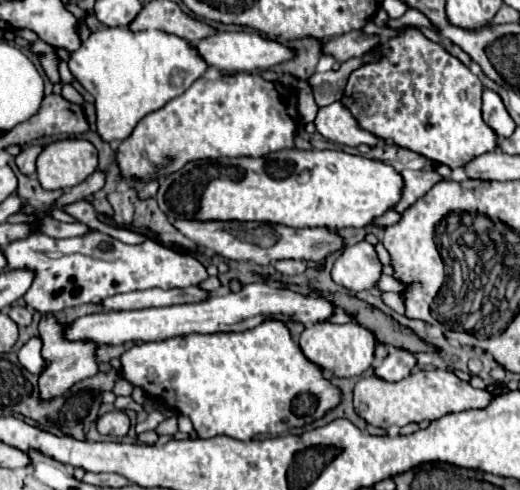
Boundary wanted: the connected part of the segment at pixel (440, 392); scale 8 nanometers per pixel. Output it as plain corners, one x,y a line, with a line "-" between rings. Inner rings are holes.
420,370
410,374
408,378
400,382
386,382
378,376
366,376
360,378
354,386
354,408
360,418
364,418
368,424
378,428
390,428
390,426
406,426
406,424
420,424
422,420
438,420
452,412
464,412
464,410
480,410
486,408
494,400
494,394
478,388
472,388
470,382
462,382
454,372
446,370

